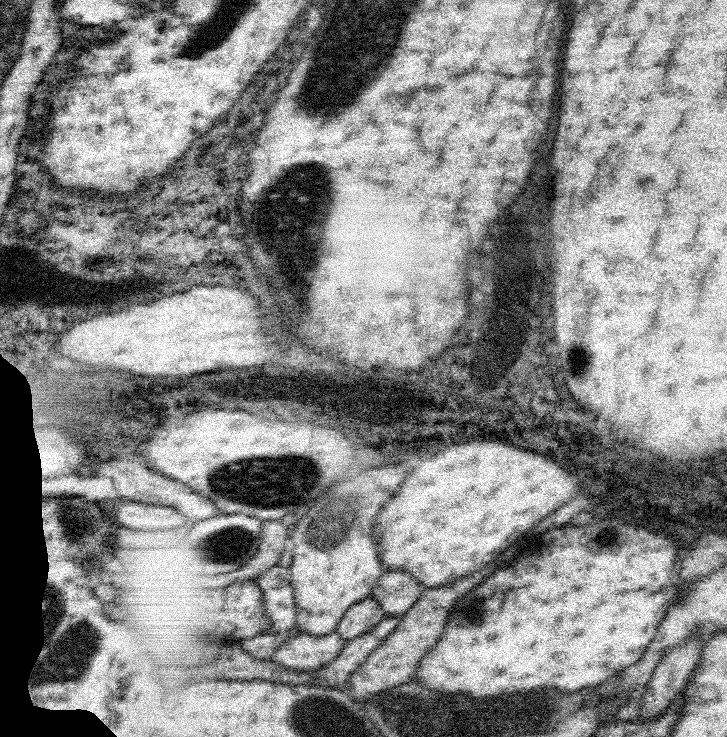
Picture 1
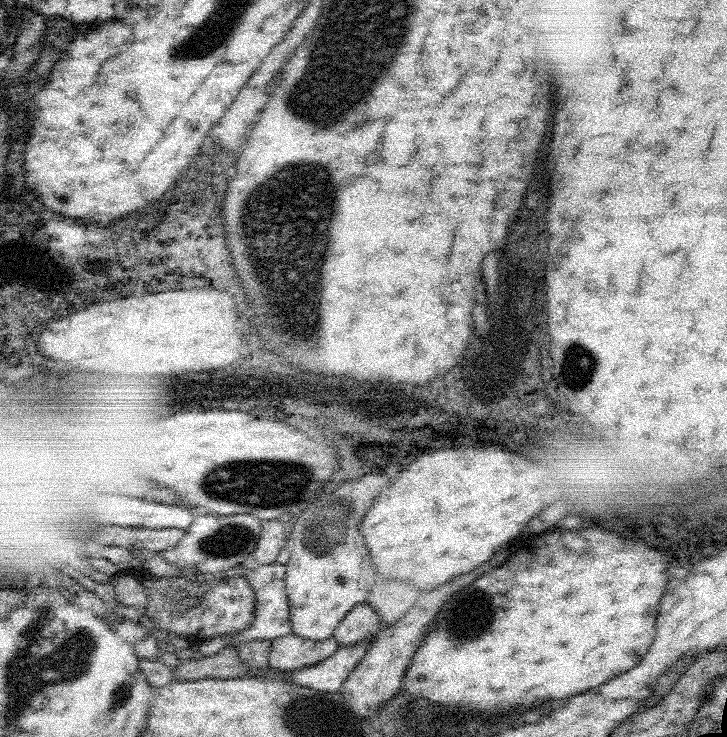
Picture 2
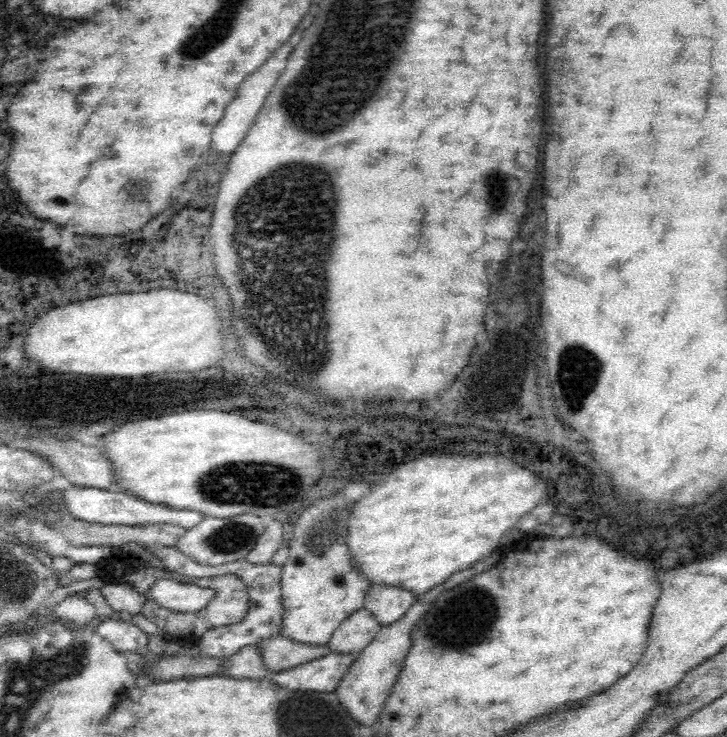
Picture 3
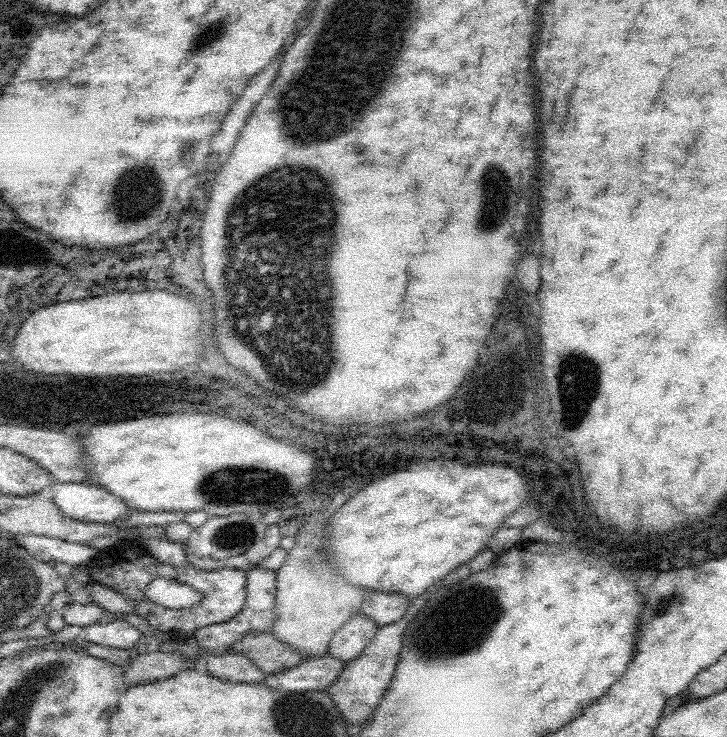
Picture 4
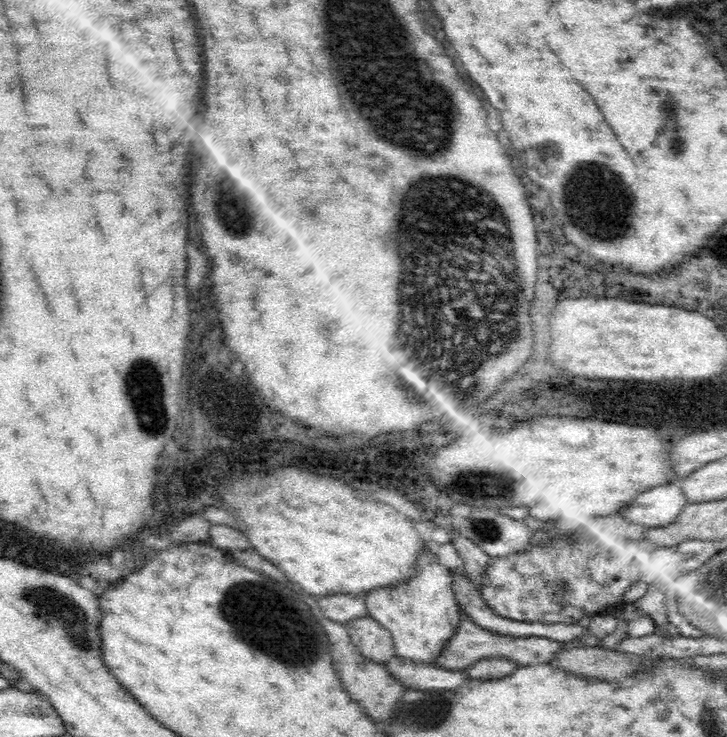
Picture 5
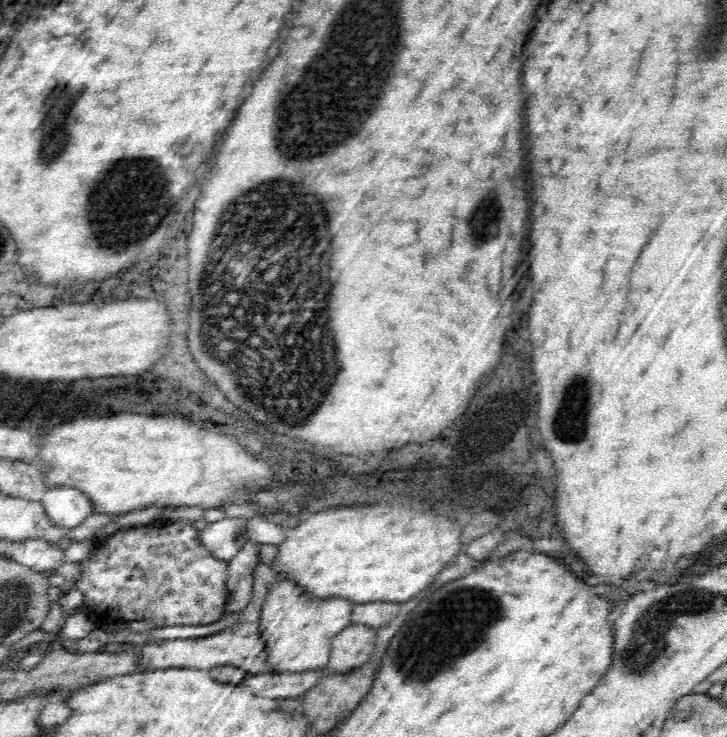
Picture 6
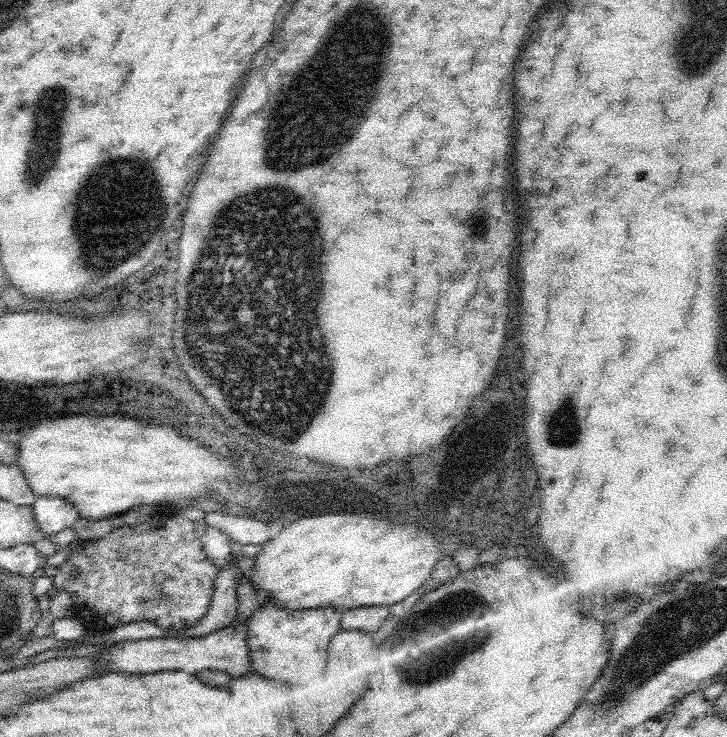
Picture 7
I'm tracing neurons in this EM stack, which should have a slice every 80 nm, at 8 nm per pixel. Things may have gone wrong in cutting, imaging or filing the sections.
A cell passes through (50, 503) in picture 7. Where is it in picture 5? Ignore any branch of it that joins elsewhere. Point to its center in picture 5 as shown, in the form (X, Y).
(653, 509)

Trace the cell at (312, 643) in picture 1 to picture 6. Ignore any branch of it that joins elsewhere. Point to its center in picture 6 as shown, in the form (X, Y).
(241, 646)

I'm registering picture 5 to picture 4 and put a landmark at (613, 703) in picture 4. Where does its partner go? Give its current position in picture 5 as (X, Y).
(109, 699)

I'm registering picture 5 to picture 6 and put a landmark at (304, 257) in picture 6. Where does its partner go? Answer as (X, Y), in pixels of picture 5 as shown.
(426, 261)

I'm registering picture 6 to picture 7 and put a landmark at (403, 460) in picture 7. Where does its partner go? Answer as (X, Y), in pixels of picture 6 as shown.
(409, 458)

